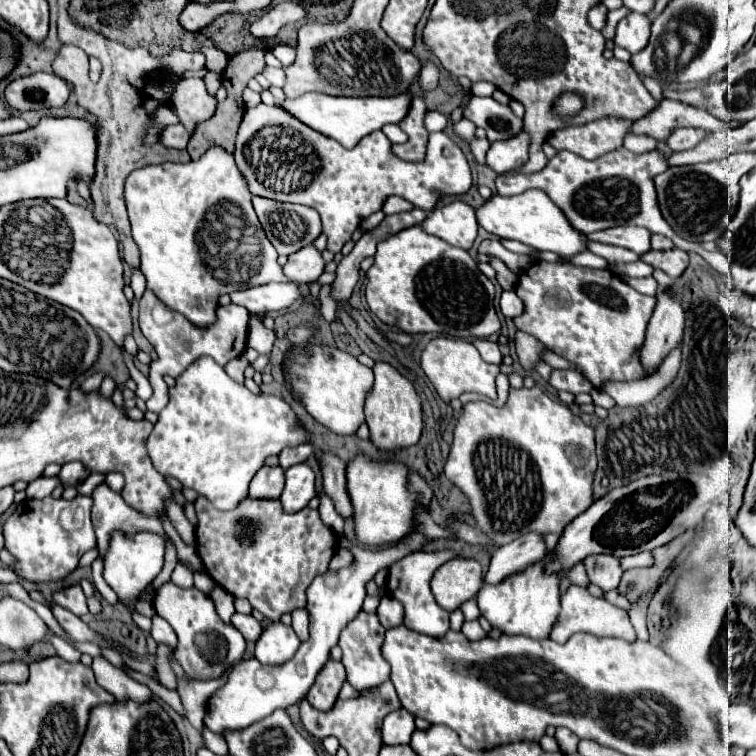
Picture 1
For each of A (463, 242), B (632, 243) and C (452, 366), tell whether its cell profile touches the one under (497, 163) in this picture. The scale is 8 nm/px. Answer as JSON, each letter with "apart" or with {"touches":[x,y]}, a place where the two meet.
{"A":"apart","B":"apart","C":"apart"}

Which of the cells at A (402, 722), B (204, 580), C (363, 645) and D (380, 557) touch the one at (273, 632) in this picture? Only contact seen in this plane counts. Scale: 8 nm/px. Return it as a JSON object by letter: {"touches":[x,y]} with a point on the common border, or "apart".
{"A":"apart","B":"apart","C":"apart","D":{"touches":[280,664]}}

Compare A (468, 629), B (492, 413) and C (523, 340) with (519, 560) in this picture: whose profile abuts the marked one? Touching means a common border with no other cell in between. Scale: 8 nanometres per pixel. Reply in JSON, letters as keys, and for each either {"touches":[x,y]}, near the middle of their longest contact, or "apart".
{"A":"apart","B":{"touches":[521,536]},"C":"apart"}

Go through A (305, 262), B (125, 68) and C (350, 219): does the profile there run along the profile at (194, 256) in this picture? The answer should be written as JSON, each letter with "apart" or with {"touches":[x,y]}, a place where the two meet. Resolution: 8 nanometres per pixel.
{"A":{"touches":[288,276]},"B":{"touches":[125,181]},"C":{"touches":[241,175]}}

